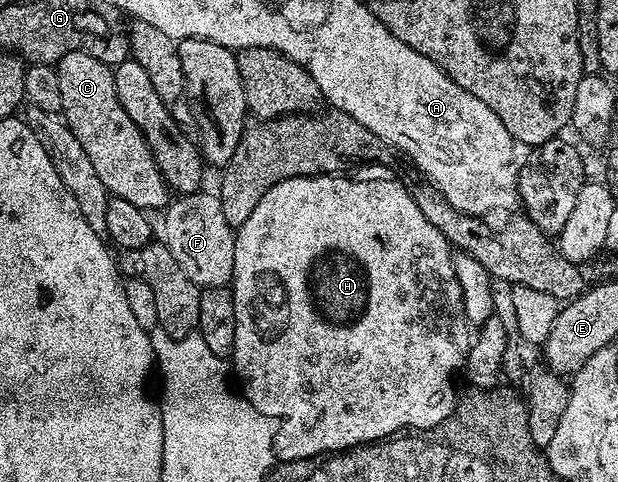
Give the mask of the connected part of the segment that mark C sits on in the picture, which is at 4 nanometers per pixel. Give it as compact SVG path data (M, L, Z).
M79 50L68 52L68 56L57 62L56 69L60 76L61 117L72 136L80 140L80 148L88 152L88 160L92 160L106 193L128 200L128 204L136 204L136 208L147 212L161 211L171 201L172 191L140 128L120 105L113 69L96 60L96 56L88 56L88 52Z

